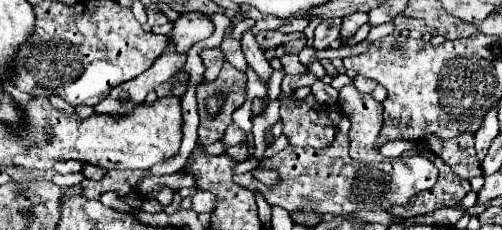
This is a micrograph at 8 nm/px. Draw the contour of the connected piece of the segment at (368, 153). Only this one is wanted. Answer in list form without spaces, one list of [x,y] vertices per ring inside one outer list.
[[[353,84],[341,88],[337,104],[351,118],[351,156],[363,162],[371,162],[375,154],[373,144],[381,132],[383,106],[371,94],[361,94]]]

